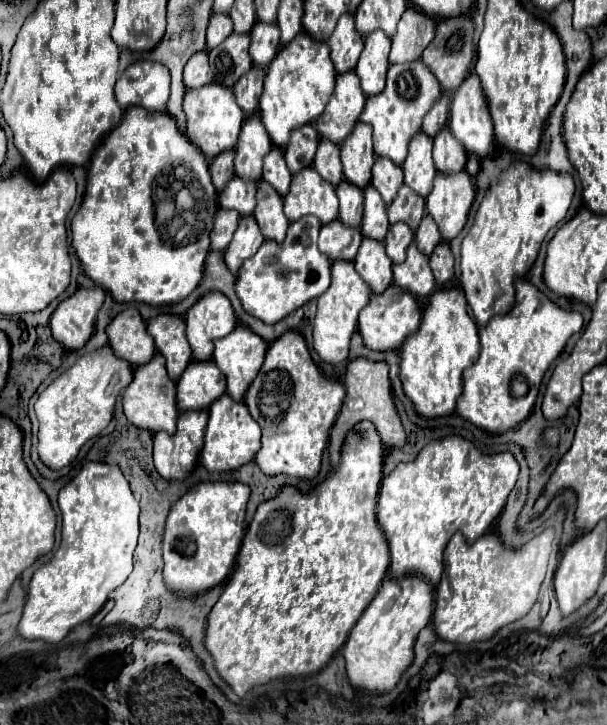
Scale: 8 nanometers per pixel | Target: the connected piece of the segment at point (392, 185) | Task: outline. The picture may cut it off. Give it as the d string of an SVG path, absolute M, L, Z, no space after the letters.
M378 157L372 167L372 185L378 189L378 193L382 195L382 201L386 205L392 203L392 199L396 197L402 183L404 183L402 167L394 165L390 159Z

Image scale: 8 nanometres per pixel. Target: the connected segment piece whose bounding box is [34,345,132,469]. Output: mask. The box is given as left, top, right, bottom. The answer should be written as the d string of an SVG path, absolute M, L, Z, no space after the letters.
M106 345L80 357L68 371L58 375L38 397L34 409L40 423L38 429L38 455L50 469L66 467L80 451L80 447L96 437L112 419L114 403L128 383L132 369L128 361L116 357Z

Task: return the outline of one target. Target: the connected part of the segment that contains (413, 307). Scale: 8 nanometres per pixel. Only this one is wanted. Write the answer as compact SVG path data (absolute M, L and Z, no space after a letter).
M390 285L384 293L380 295L372 295L370 303L360 311L360 323L358 323L358 331L364 339L364 345L372 351L398 351L400 345L406 341L408 335L416 333L416 329L420 327L420 307L416 303L416 299L400 289L398 285Z

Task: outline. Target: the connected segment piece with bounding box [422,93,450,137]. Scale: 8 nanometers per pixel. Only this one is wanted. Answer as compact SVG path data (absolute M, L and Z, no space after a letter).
M444 93L444 95L432 105L432 109L428 111L428 115L424 117L422 131L428 133L428 137L434 137L440 129L446 127L446 123L448 123L448 111L450 111L450 99L448 99L448 95Z

